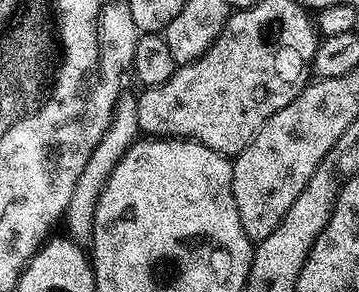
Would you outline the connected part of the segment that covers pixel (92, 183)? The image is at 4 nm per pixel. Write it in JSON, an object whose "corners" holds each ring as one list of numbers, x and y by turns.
{"corners":[[124,93,119,96,119,101,115,106,114,117,105,137,93,149,93,157,89,157,88,164,77,177,77,185,73,189,73,197,69,200,69,209,65,216,66,234,74,239,76,243,83,245,90,240,93,233,93,223,97,213,97,203,103,196,103,190,107,187,111,174,130,148,140,138,141,132,137,121,137,98,134,94]]}

